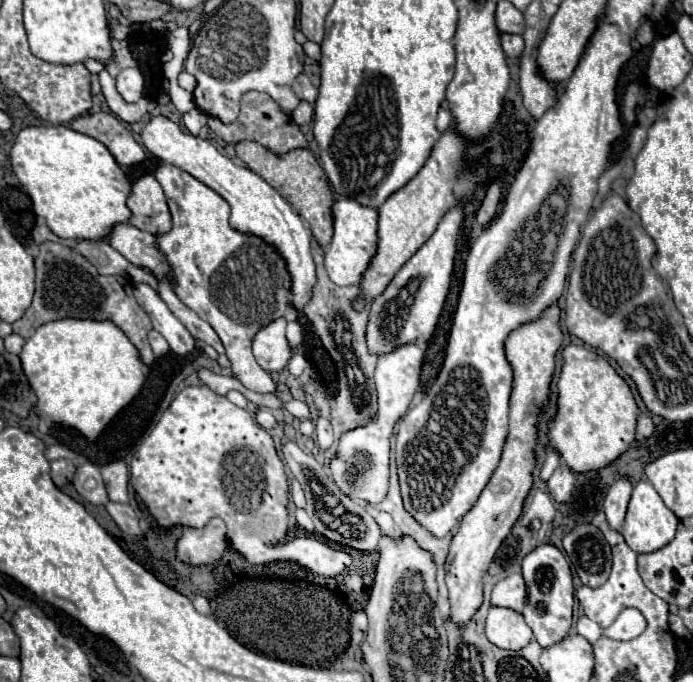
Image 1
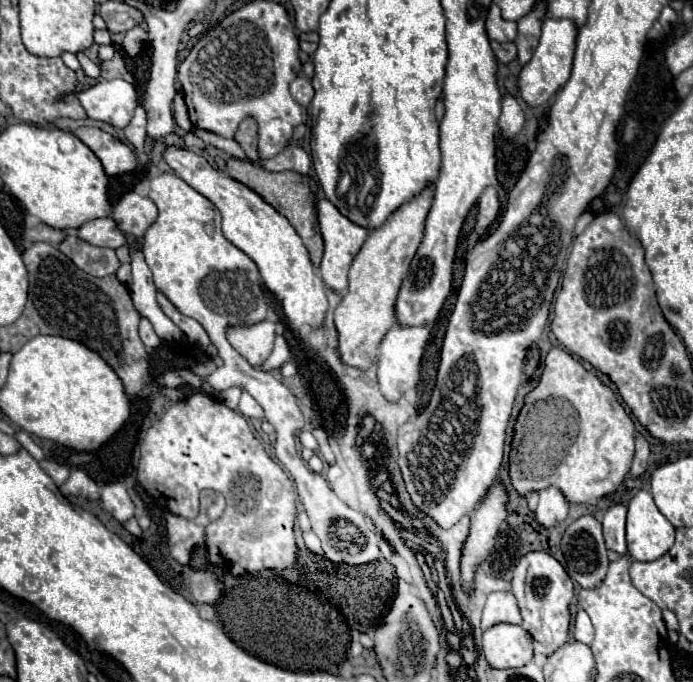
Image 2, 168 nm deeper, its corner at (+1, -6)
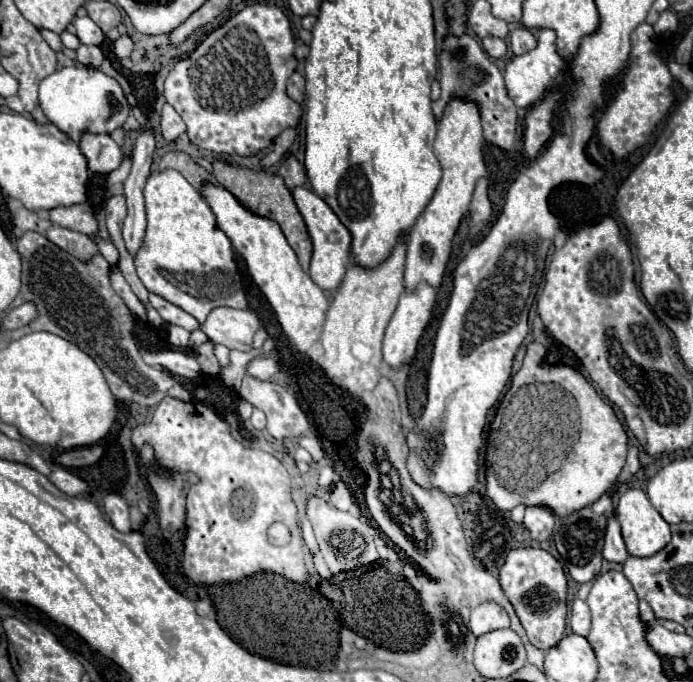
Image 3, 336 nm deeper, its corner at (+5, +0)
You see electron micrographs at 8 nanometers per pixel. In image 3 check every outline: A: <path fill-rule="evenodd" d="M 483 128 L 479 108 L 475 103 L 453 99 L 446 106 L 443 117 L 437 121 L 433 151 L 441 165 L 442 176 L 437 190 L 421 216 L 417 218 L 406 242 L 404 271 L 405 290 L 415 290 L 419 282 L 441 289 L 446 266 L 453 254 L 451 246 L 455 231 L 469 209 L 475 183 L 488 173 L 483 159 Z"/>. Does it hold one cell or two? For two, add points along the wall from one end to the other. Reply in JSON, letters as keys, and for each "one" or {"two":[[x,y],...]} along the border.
{"A":"one"}

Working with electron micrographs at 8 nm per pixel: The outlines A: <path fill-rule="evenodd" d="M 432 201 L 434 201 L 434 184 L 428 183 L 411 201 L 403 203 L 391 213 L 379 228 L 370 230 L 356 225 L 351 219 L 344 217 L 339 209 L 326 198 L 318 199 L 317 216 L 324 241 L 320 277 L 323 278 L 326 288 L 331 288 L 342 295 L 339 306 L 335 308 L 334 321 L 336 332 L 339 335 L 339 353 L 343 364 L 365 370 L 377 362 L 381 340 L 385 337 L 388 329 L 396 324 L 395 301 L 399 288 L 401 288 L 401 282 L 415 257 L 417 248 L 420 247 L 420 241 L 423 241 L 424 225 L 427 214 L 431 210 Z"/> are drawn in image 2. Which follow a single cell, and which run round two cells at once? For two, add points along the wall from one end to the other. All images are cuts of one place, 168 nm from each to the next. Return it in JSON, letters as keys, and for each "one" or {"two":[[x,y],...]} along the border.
{"A":{"two":[[370,230],[351,261],[347,273],[347,289],[343,295]]}}

